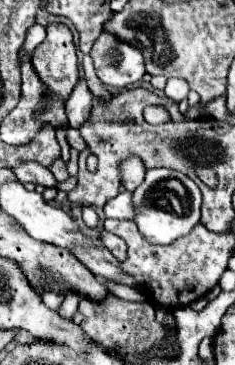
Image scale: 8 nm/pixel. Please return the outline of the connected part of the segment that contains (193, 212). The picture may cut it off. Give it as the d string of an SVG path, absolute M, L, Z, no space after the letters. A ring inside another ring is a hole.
M154 168L146 170L146 180L134 192L134 206L136 206L136 226L138 230L154 244L172 244L174 240L186 236L198 222L200 222L200 204L202 194L200 188L182 172ZM170 196L174 202L170 202Z

